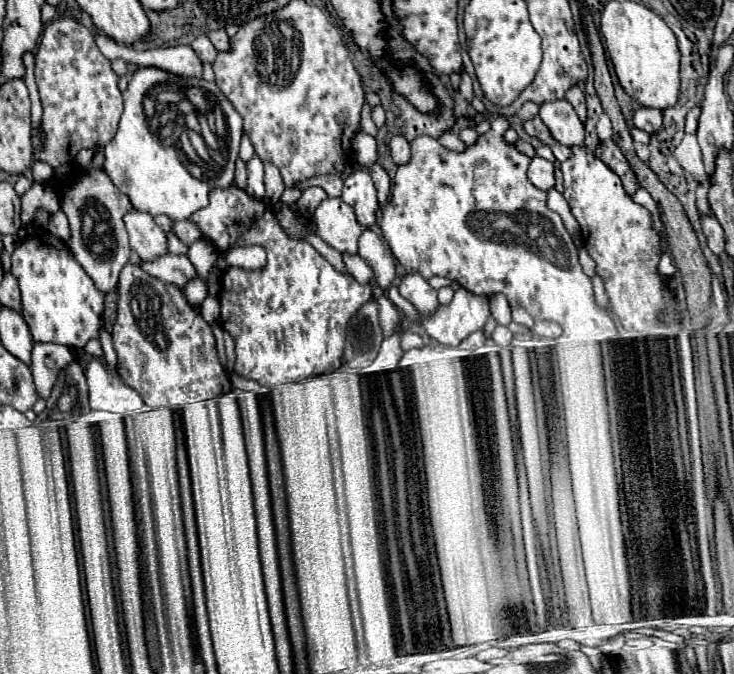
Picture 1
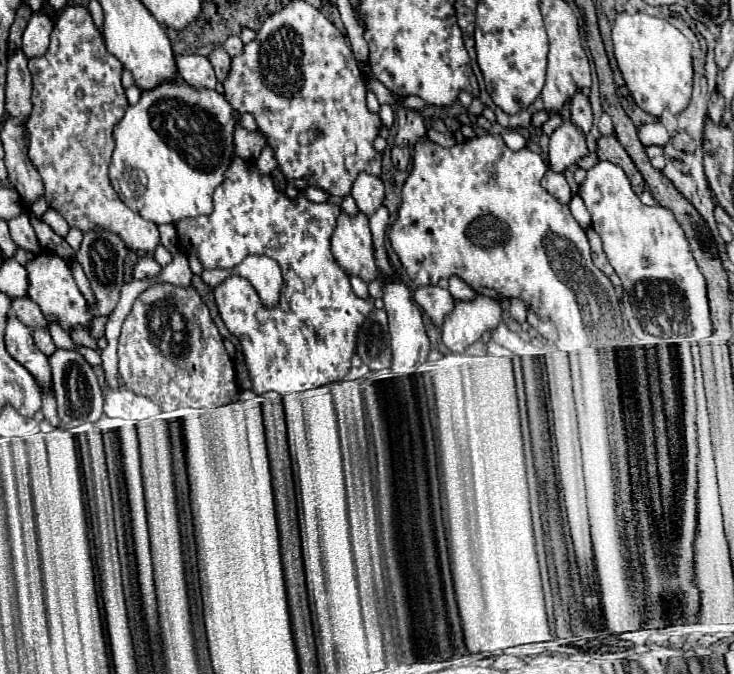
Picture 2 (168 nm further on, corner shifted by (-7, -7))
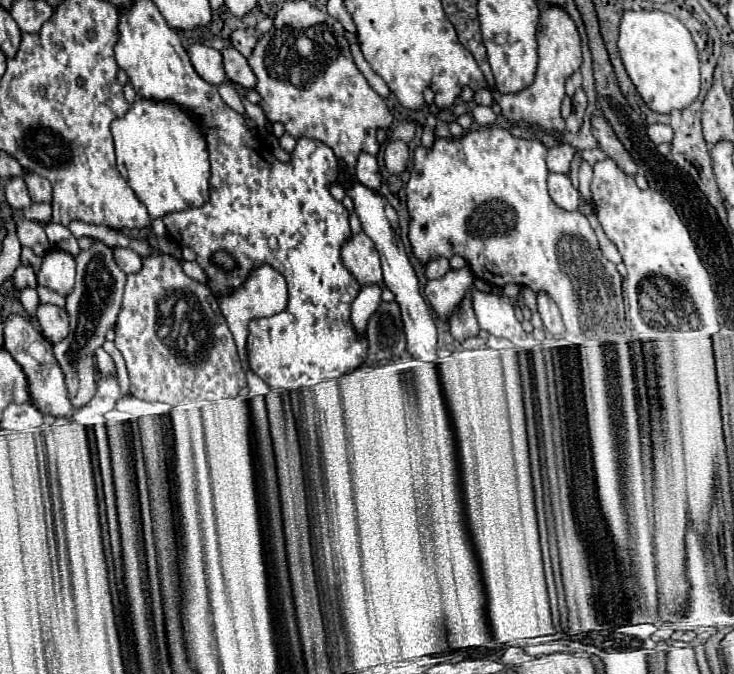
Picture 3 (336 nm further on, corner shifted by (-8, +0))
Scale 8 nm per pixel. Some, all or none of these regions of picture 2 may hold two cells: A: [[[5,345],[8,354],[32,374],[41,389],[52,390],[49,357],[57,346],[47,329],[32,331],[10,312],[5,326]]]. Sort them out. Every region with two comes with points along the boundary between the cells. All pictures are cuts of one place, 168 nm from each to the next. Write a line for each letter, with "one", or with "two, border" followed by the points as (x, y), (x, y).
A: two, border (32, 331), (31, 336), (34, 344), (49, 356)

